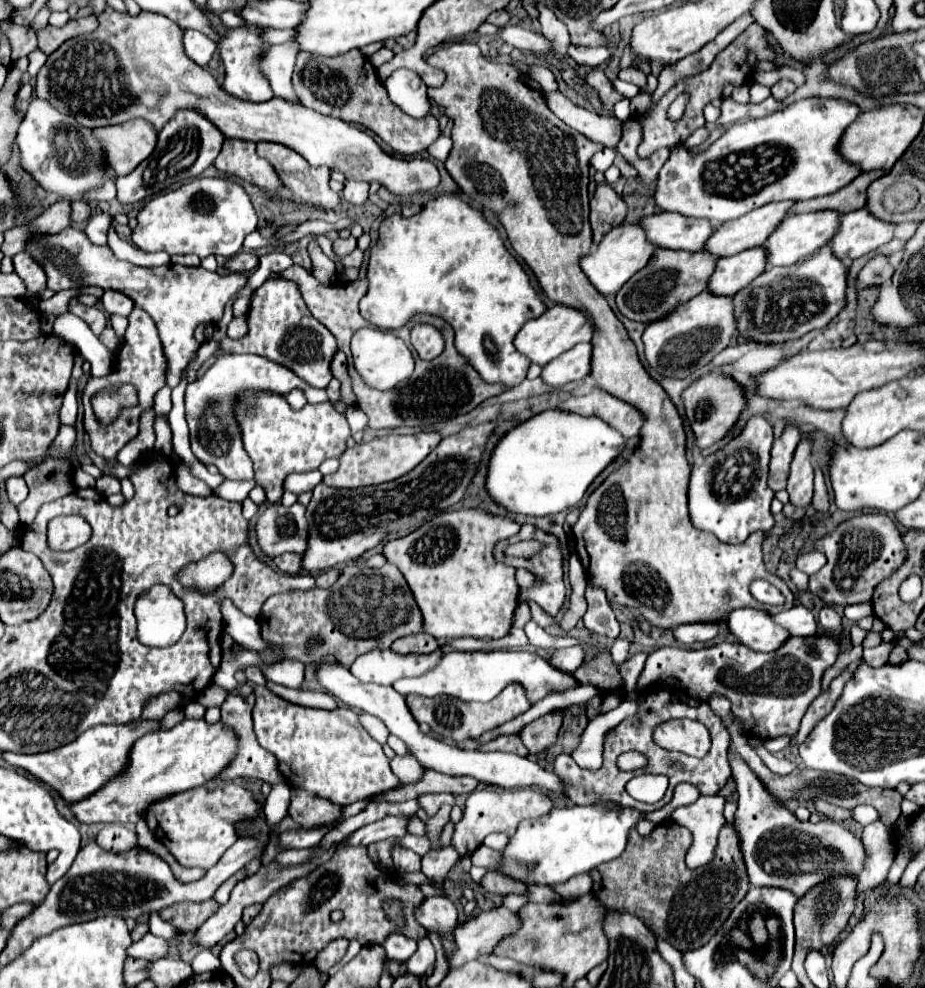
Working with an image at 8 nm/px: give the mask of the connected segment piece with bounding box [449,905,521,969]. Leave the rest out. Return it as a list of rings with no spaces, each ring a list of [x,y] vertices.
[[[505,905],[469,917],[455,929],[457,947],[449,967],[451,969],[461,967],[467,961],[487,957],[499,941],[503,941],[505,937],[513,935],[519,929],[521,929],[519,913],[509,911]]]

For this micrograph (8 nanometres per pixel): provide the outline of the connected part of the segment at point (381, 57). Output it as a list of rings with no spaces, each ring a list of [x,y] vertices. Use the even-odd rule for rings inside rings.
[[[383,47],[383,49],[379,49],[379,51],[375,51],[369,59],[371,59],[371,63],[373,63],[373,67],[379,67],[379,65],[383,65],[383,63],[387,63],[387,61],[391,61],[393,59],[393,51],[391,49],[387,49],[387,47]]]

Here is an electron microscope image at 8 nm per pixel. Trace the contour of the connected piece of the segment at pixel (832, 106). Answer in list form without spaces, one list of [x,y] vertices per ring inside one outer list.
[[[809,97],[797,103],[787,105],[785,109],[765,115],[761,119],[749,119],[747,123],[735,123],[727,129],[709,149],[693,155],[685,147],[671,149],[671,157],[659,173],[659,183],[655,191],[655,203],[663,211],[689,211],[681,215],[703,217],[715,225],[737,219],[757,207],[763,207],[771,201],[805,201],[819,195],[829,195],[851,183],[863,171],[859,165],[849,163],[839,153],[839,141],[843,131],[857,119],[859,107],[845,99],[827,99],[827,97]]]

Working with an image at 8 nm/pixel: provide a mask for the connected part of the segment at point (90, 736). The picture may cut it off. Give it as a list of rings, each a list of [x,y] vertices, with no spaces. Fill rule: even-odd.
[[[137,719],[125,725],[97,725],[87,729],[83,735],[79,735],[73,743],[39,753],[39,755],[17,755],[17,753],[3,753],[3,759],[13,765],[29,771],[33,777],[49,783],[67,803],[77,803],[83,801],[85,797],[93,795],[99,791],[109,779],[115,775],[123,773],[123,767],[127,767],[127,759],[131,753],[131,747],[135,739],[157,731],[159,723],[157,721],[147,721],[147,719]]]

